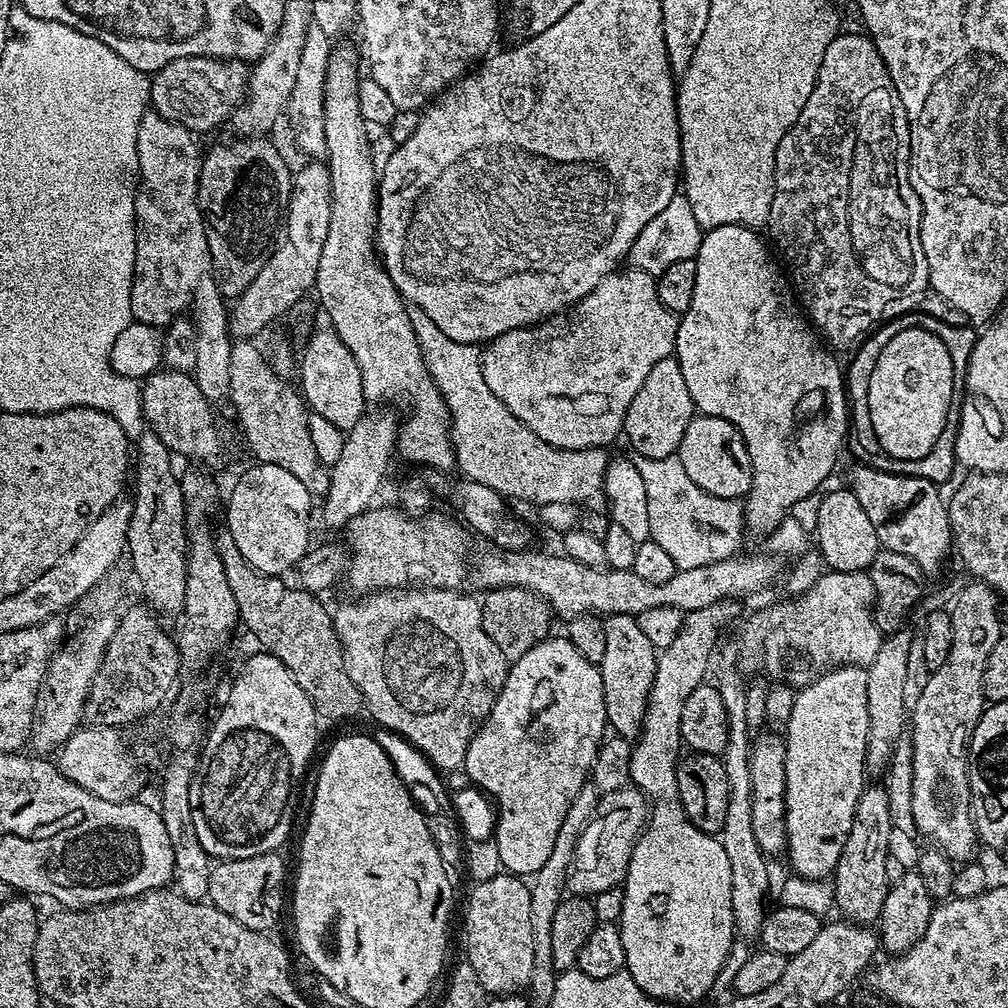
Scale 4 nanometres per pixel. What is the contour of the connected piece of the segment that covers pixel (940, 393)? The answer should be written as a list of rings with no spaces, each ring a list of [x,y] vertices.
[[[907,328],[899,332],[882,349],[882,354],[878,357],[878,362],[874,366],[874,374],[867,378],[868,382],[868,418],[873,426],[873,434],[876,436],[876,447],[885,457],[893,460],[917,460],[926,458],[930,450],[934,450],[934,442],[938,442],[938,434],[942,434],[942,426],[946,426],[946,413],[950,406],[950,390],[954,390],[954,362],[950,362],[950,350],[934,334],[930,334],[921,328]]]

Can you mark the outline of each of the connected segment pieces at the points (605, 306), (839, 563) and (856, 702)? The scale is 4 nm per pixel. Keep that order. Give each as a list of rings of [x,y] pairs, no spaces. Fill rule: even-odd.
[[[624,266],[611,272],[606,278],[602,278],[602,282],[598,282],[598,286],[594,286],[594,290],[590,294],[586,294],[586,298],[582,298],[579,304],[571,310],[550,316],[547,320],[533,324],[530,328],[515,328],[498,338],[489,340],[480,358],[482,374],[486,378],[486,386],[490,386],[490,390],[494,390],[494,398],[498,398],[498,402],[502,402],[502,406],[506,406],[506,410],[510,410],[510,414],[514,414],[514,418],[523,422],[535,436],[542,438],[542,442],[562,450],[603,448],[610,445],[609,443],[615,436],[619,437],[623,433],[626,410],[630,410],[630,402],[634,402],[634,394],[638,394],[642,382],[646,382],[646,374],[650,374],[650,370],[654,370],[654,366],[657,362],[662,362],[662,358],[675,353],[677,323],[677,313],[666,310],[666,306],[662,306],[662,302],[658,298],[656,276],[651,272]]]
[[[848,486],[826,492],[819,497],[820,505],[815,505],[814,508],[814,540],[815,543],[816,540],[820,543],[817,544],[818,550],[825,565],[833,572],[863,572],[871,568],[874,558],[882,549],[870,517],[866,515],[866,510],[862,510],[862,502],[858,502],[858,498]]]
[[[855,666],[833,668],[819,676],[813,684],[799,689],[792,701],[792,713],[786,725],[788,731],[788,745],[785,743],[782,748],[784,758],[784,834],[786,837],[786,857],[792,863],[791,871],[797,876],[803,876],[810,880],[824,880],[835,873],[838,866],[838,858],[842,855],[842,846],[846,846],[846,838],[850,834],[850,826],[854,823],[854,814],[860,801],[861,794],[866,791],[866,769],[864,759],[866,758],[866,742],[868,741],[868,711],[866,710],[866,678],[867,671]]]

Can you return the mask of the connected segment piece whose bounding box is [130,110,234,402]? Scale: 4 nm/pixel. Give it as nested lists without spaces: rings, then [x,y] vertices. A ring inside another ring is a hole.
[[[151,110],[144,113],[138,126],[140,174],[136,190],[136,253],[130,290],[130,310],[135,323],[152,324],[155,328],[163,329],[176,316],[181,315],[186,309],[184,307],[192,300],[190,316],[195,321],[199,332],[199,347],[202,349],[202,367],[198,372],[198,383],[204,397],[210,402],[217,402],[216,400],[229,399],[230,358],[234,340],[228,330],[229,305],[212,276],[212,259],[207,248],[205,222],[197,200],[202,148],[196,145],[196,140],[197,137],[178,126],[178,122],[170,122]]]

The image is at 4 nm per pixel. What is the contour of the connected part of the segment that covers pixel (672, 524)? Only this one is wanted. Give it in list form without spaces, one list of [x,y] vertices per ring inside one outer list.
[[[679,455],[666,458],[643,458],[638,467],[642,474],[642,482],[646,482],[646,510],[650,510],[650,539],[658,542],[670,558],[674,558],[677,569],[694,570],[694,566],[710,566],[714,562],[729,560],[737,555],[740,539],[745,539],[744,506],[740,500],[718,498],[714,494],[706,494],[694,482],[690,482],[690,474],[682,470]]]

